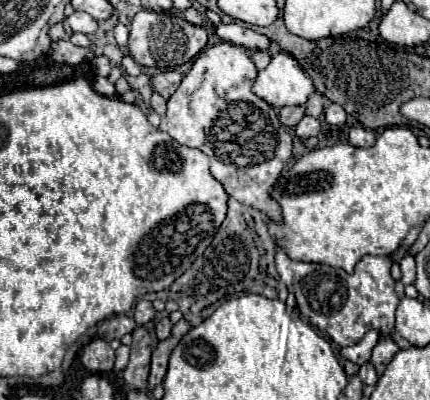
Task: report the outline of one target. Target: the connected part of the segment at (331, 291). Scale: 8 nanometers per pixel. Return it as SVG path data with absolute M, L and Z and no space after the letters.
M277 247L275 253L279 277L295 295L301 315L305 315L321 333L327 333L329 339L339 347L359 343L369 329L375 329L379 335L391 335L395 327L395 311L399 305L395 295L395 281L389 273L391 263L391 257L365 255L357 263L355 273L349 275L343 269L329 265L295 261L281 247Z

